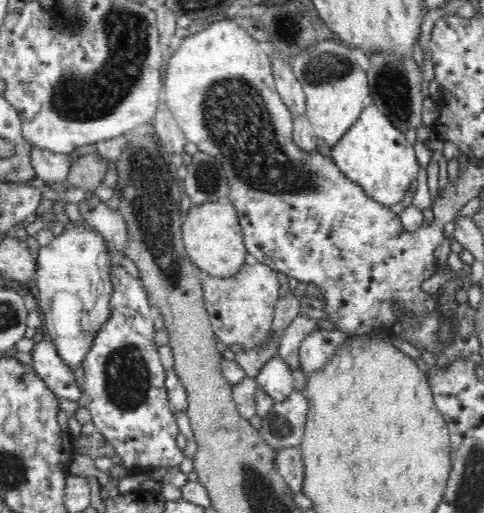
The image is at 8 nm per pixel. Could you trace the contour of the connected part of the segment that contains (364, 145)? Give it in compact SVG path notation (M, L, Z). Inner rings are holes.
M370 101L367 102L361 115L359 115L359 119L349 128L349 131L332 146L331 157L341 172L351 181L359 184L367 196L383 206L389 207L403 201L411 183L416 181L420 168L413 145L405 138L405 134L395 128L391 120Z

